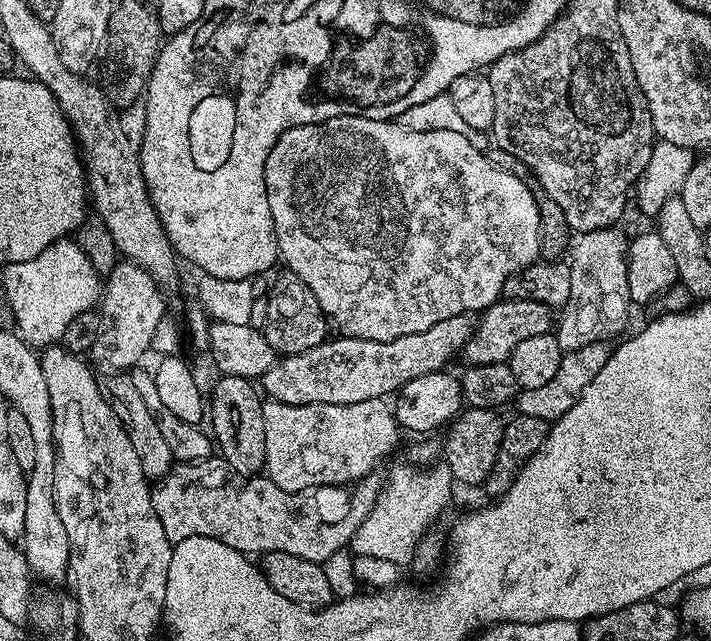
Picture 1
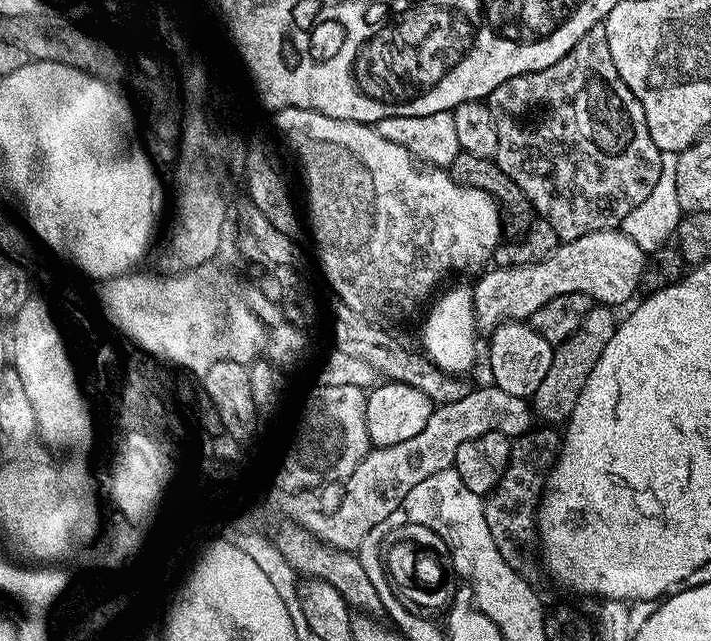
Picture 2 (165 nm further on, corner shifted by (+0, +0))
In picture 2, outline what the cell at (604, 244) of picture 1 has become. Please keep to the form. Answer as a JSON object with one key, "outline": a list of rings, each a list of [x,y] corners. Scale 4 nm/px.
{"outline":[[[593,306],[590,314],[586,314],[580,329],[553,351],[550,374],[542,378],[542,386],[538,386],[536,395],[530,400],[535,415],[539,419],[541,416],[545,425],[560,426],[570,418],[582,394],[582,388],[586,386],[586,380],[590,378],[594,366],[598,366],[598,358],[602,358],[602,350],[606,350],[610,338],[614,338],[616,333],[618,320],[617,317],[612,317],[612,312],[613,309],[608,306]]]}

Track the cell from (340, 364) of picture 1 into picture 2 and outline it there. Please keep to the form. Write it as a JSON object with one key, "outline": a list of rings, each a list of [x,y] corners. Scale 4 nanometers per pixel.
{"outline":[[[609,230],[586,234],[577,240],[561,243],[560,247],[555,248],[542,262],[496,266],[500,268],[494,269],[493,272],[485,271],[479,277],[481,280],[474,284],[477,325],[481,329],[493,330],[499,324],[508,323],[509,320],[531,321],[533,314],[542,310],[546,302],[554,302],[554,298],[562,298],[562,294],[574,294],[575,292],[586,294],[600,306],[624,304],[640,288],[645,259],[645,252],[623,230]]]}

